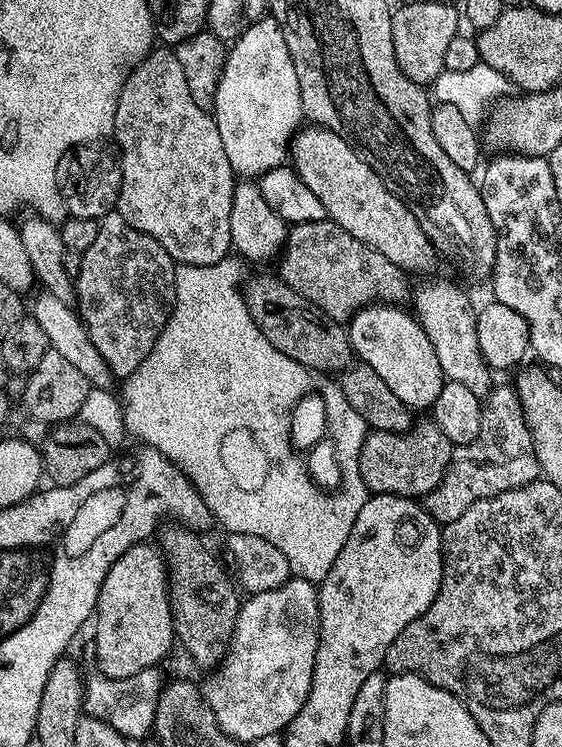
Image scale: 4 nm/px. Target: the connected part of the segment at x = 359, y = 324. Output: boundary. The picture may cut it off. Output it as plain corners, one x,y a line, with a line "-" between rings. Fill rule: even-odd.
377,302
361,308
347,325
348,338
352,342
353,353
366,365
410,410
416,408
431,409
434,398
438,398
438,390
442,390
445,374
442,366
438,366
438,354
434,354
434,346
430,338
426,338
426,330
411,311
403,312
403,307
387,302

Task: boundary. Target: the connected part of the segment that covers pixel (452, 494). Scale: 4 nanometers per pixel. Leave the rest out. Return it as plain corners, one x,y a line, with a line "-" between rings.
493,387
483,406
482,430
478,430
478,438
453,451
444,480
429,496
423,497
424,509
441,526
466,514
468,507
482,498
497,496
541,479
540,463
534,454
534,442
515,387

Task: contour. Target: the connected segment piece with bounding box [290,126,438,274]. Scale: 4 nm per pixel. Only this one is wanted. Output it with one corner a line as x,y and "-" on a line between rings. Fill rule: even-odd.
319,126
301,127
292,138
290,164
296,169
302,182
310,186
310,191
318,197
318,202
322,202
325,217
342,226
346,234
358,238
358,242
366,242
366,246
378,250
378,254
386,254
386,258
390,258
390,262
394,262
394,266
401,268
405,274
428,272
435,266
438,259
436,247
424,233
424,228
418,222
416,215
410,211
401,197
389,189
384,179
364,161
356,149
351,148
342,138
338,138
338,134
334,134
329,128

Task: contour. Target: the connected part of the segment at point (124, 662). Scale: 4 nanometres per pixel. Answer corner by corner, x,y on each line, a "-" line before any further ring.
145,542
130,546
126,554
110,566
106,578
100,583
100,593
96,599
94,625
96,624
96,664
99,675
109,680
130,678
147,668
163,665
168,651
174,648
174,629
172,627
172,607
168,601
168,568
160,549
155,543

